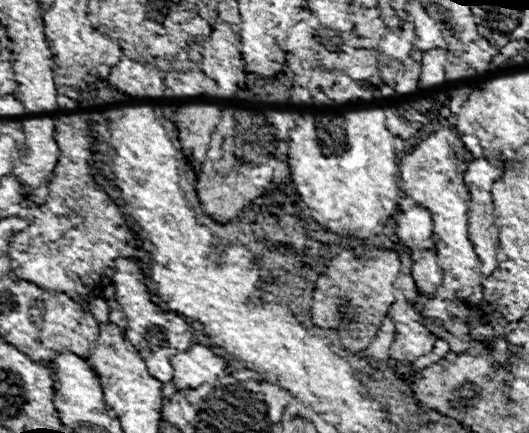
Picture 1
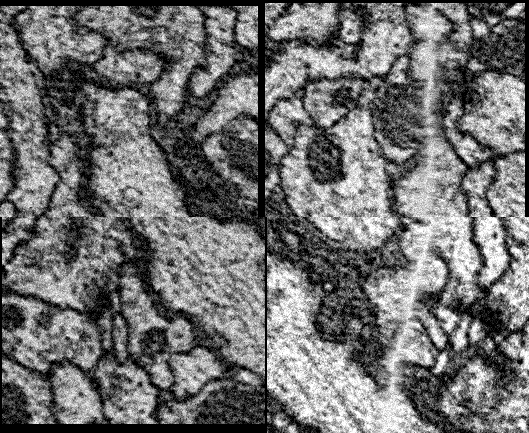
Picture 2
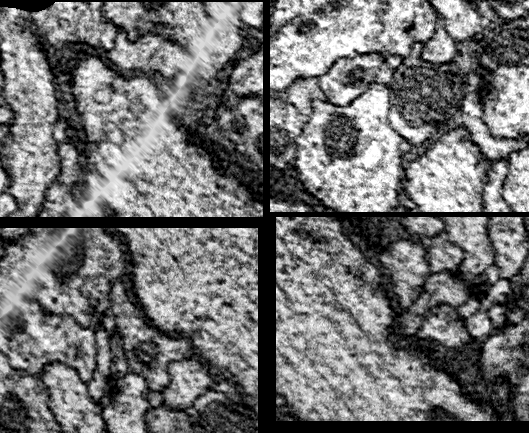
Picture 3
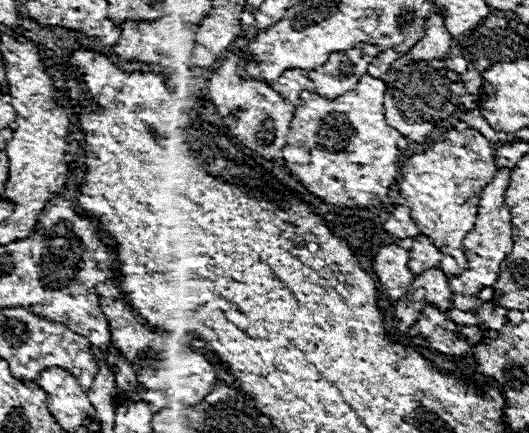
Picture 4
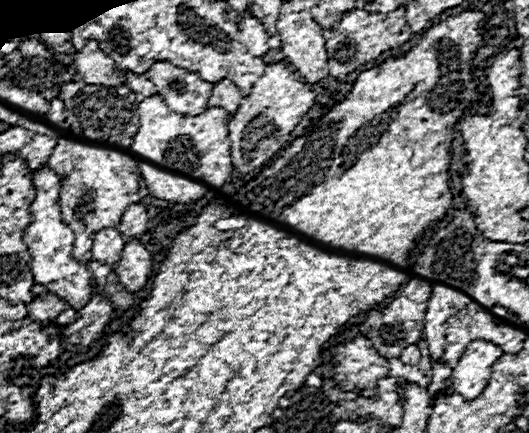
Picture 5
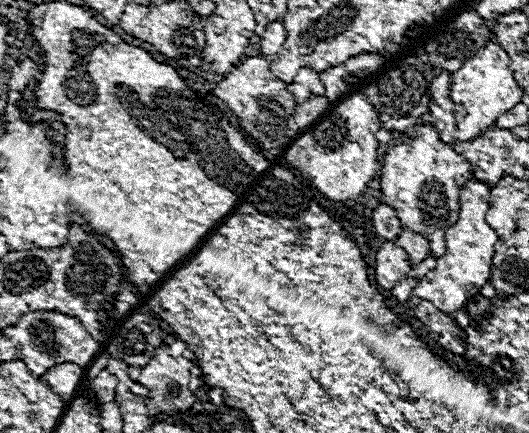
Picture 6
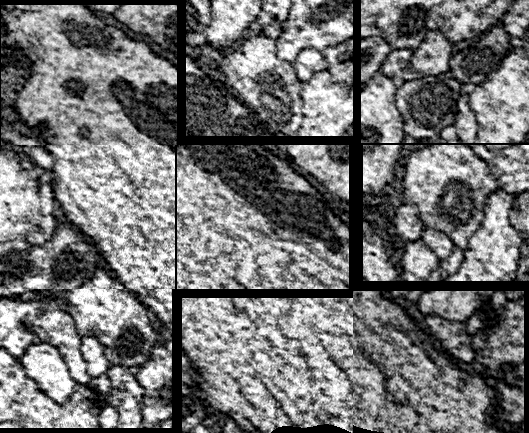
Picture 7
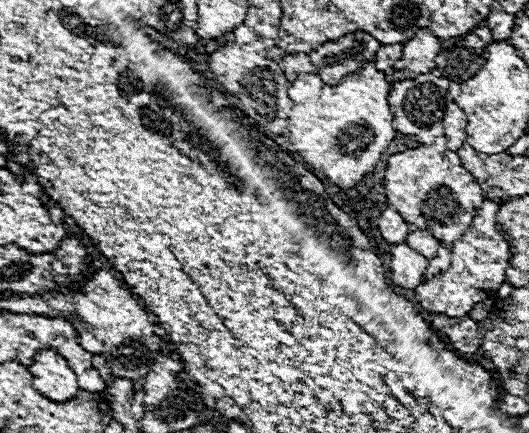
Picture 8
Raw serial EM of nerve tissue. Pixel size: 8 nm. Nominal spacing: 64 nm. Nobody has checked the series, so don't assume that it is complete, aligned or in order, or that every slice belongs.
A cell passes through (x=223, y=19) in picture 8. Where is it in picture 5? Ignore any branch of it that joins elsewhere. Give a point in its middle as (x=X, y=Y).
(x=303, y=44)

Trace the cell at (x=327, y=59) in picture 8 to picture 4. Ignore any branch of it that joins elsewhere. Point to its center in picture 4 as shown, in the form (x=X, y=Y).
(x=342, y=71)

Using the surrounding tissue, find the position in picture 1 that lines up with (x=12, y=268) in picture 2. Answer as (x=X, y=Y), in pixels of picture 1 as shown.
(x=5, y=255)

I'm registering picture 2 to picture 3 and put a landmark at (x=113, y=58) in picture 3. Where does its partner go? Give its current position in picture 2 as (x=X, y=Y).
(x=102, y=63)

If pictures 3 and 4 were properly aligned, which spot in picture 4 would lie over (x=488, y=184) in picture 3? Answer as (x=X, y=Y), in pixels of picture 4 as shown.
(x=489, y=184)

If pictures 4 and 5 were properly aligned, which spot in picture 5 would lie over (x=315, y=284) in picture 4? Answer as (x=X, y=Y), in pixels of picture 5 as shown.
(x=217, y=281)

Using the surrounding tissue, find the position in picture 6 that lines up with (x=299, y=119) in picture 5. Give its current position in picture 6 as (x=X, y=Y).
(x=230, y=115)

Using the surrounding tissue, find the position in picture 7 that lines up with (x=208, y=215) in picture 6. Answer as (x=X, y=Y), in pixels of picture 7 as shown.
(x=197, y=208)

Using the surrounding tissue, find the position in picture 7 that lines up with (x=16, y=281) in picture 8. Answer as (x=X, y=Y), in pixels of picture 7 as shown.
(x=10, y=277)

